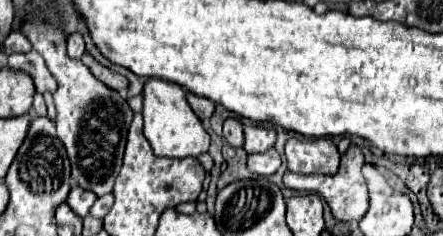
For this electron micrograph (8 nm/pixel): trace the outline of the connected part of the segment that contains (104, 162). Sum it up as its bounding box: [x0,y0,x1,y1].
[23,20,133,196]

